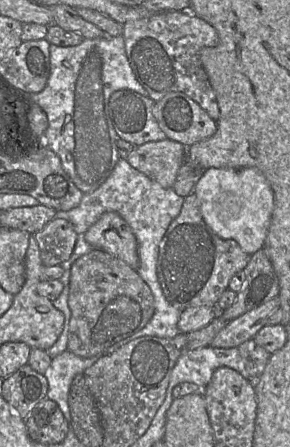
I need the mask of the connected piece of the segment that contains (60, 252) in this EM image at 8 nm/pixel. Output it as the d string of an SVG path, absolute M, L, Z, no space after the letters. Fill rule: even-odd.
M54 218L34 234L44 266L55 266L68 260L77 242L77 233L72 223L63 218Z

